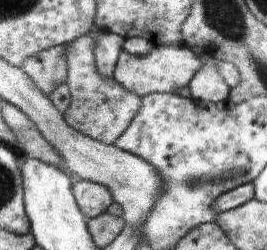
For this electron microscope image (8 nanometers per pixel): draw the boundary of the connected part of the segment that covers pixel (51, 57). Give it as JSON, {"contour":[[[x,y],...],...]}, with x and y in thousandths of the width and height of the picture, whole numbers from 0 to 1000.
{"contour":[[[240,180],[161,200],[86,244],[75,268],[184,392],[213,336],[251,320],[251,232]]]}

